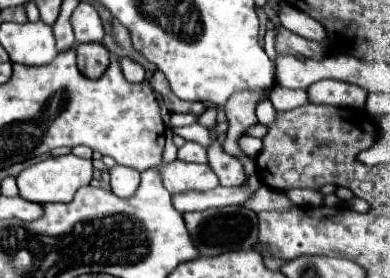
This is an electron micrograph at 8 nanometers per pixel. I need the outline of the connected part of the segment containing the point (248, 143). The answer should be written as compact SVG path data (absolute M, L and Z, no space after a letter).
M242 135L238 139L238 147L242 149L242 153L246 153L248 157L256 157L262 149L262 139L256 139L256 137L248 137L248 135Z

